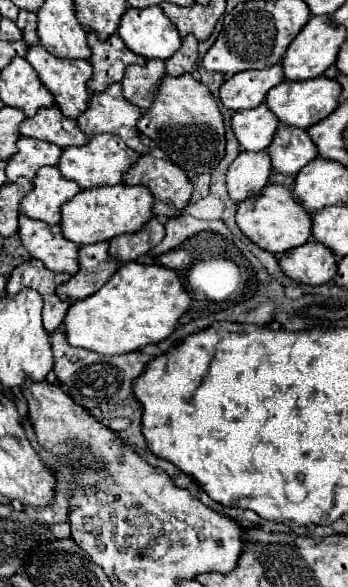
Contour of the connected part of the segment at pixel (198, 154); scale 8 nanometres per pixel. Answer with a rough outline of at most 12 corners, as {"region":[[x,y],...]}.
{"region":[[165,75],[139,131],[189,177],[225,155],[223,115],[191,75]]}

